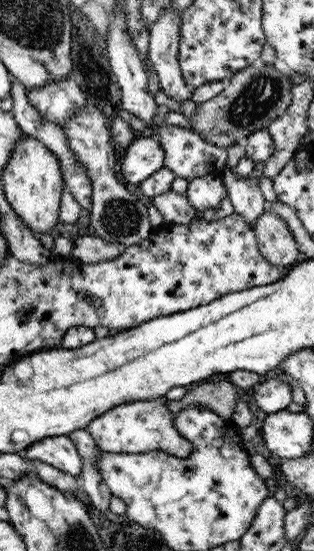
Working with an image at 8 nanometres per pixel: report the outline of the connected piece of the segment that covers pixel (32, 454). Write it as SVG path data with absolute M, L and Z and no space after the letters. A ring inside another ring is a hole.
M68 436L44 437L24 449L31 461L40 461L54 466L62 473L76 477L81 473L81 459Z

